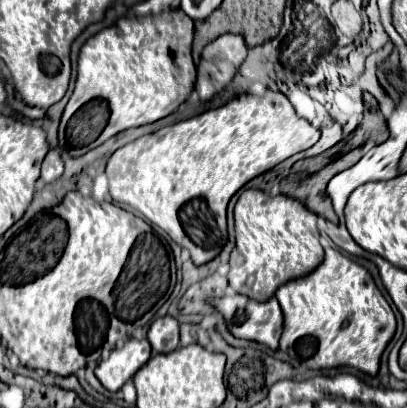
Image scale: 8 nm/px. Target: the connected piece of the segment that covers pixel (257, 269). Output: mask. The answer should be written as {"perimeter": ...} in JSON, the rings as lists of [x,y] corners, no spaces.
{"perimeter":[[[246,189],[238,197],[238,203],[234,207],[234,221],[236,221],[236,249],[230,255],[228,283],[240,295],[252,297],[256,301],[268,301],[282,283],[308,275],[324,259],[324,249],[318,241],[320,233],[316,225],[316,215],[298,199],[286,195],[272,197],[260,189]]]}

